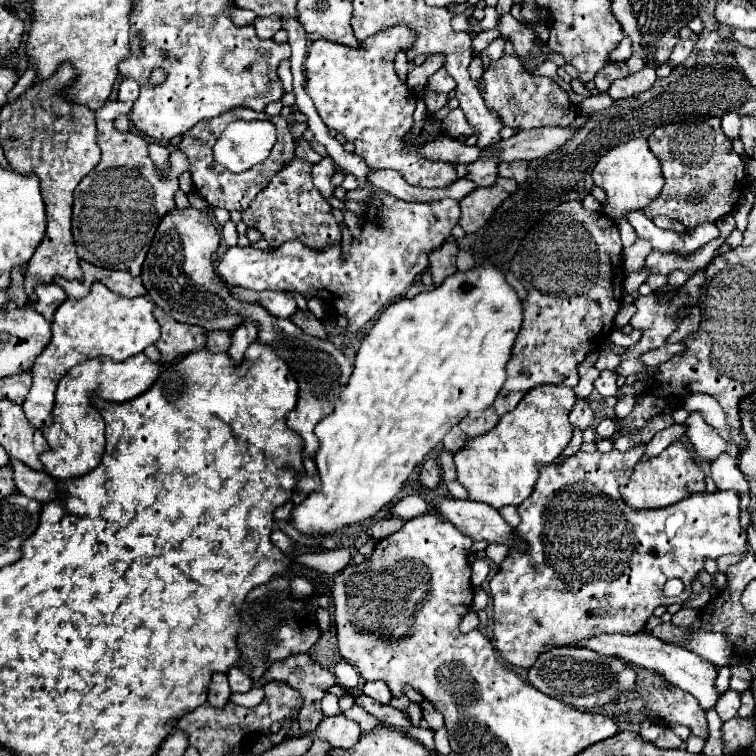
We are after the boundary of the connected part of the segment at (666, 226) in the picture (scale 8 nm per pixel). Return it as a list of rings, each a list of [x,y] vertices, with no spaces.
[[[657,216],[657,218],[653,218],[653,224],[655,224],[655,226],[659,226],[661,230],[685,232],[685,226],[683,226],[681,222],[677,222],[677,220],[673,220],[673,218],[669,218],[669,216]]]

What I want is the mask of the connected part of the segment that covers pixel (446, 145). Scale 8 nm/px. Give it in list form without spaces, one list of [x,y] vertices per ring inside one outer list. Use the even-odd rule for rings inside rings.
[[[437,138],[421,148],[421,154],[429,160],[443,160],[443,162],[463,162],[471,164],[481,158],[481,150],[477,146],[461,144],[453,138]]]

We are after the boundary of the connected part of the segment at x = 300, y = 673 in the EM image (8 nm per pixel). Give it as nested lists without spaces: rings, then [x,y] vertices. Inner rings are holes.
[[[293,654],[293,656],[285,658],[285,660],[277,662],[277,664],[271,664],[271,668],[269,668],[269,670],[265,672],[265,676],[261,678],[259,688],[265,686],[267,682],[271,682],[273,678],[277,678],[277,682],[285,682],[287,686],[295,688],[295,690],[301,694],[301,698],[303,698],[303,716],[299,716],[299,726],[301,726],[301,730],[303,730],[301,736],[313,734],[313,732],[317,730],[319,722],[325,718],[323,712],[321,712],[321,700],[323,700],[323,696],[327,694],[327,688],[331,688],[331,686],[335,684],[335,676],[333,676],[327,668],[323,668],[323,666],[317,664],[315,660],[311,660],[309,654]]]

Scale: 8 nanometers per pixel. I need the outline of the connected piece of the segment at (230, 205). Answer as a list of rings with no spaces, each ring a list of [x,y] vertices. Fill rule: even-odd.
[[[237,107],[223,112],[221,116],[213,118],[213,120],[201,120],[201,124],[195,124],[189,132],[185,132],[185,136],[183,136],[183,140],[179,142],[177,148],[187,156],[189,166],[191,166],[193,184],[199,190],[199,194],[209,202],[211,208],[219,206],[219,208],[225,208],[229,212],[233,212],[233,210],[243,212],[245,208],[249,208],[249,202],[257,196],[257,192],[261,192],[271,182],[271,178],[293,160],[293,156],[295,156],[295,138],[293,138],[293,134],[289,130],[289,122],[283,116],[269,116],[266,112],[255,112],[249,108]],[[237,120],[269,120],[277,128],[277,142],[275,142],[269,158],[263,160],[261,164],[241,172],[241,174],[227,172],[221,164],[217,164],[213,160],[213,154],[211,154],[211,148],[213,148],[217,136],[227,128],[229,122]]]

